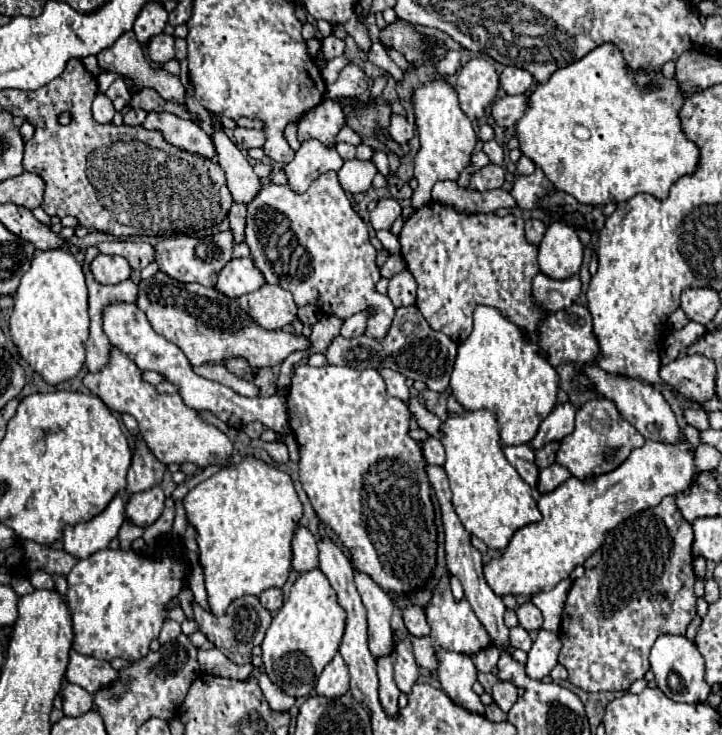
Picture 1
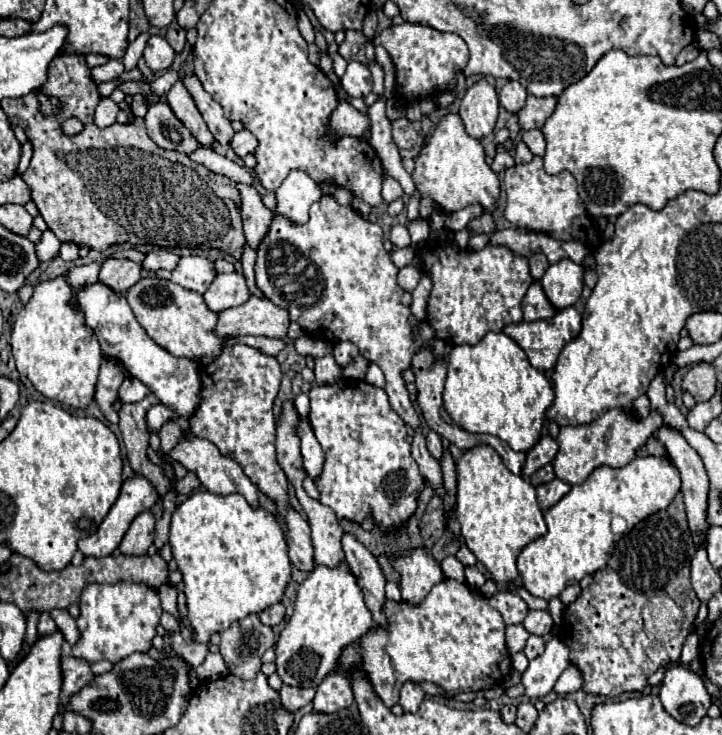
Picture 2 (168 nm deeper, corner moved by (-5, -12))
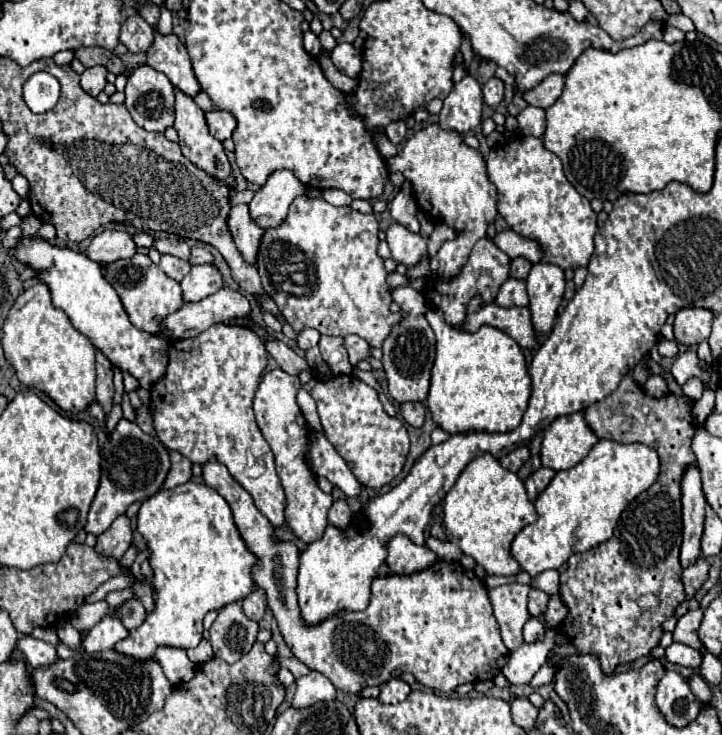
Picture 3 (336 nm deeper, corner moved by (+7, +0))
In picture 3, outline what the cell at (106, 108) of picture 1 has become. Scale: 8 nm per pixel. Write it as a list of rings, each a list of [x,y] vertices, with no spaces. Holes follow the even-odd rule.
[[[100,64],[92,66],[92,68],[86,68],[80,84],[90,96],[98,96],[98,92],[102,92],[104,86],[106,86],[106,74],[108,74],[108,70]]]

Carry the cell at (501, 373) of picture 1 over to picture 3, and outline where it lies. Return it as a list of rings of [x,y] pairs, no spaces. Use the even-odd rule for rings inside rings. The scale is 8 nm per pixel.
[[[430,308],[426,318],[436,334],[436,360],[426,400],[432,420],[448,434],[514,430],[530,398],[530,376],[522,348],[494,326],[482,326],[472,334],[452,328],[444,316],[440,316],[438,308]]]

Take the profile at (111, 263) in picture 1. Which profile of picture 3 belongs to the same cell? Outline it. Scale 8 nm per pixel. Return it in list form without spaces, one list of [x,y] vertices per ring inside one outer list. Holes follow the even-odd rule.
[[[104,230],[92,238],[86,254],[98,264],[110,264],[120,258],[132,258],[136,254],[136,244],[128,232]]]

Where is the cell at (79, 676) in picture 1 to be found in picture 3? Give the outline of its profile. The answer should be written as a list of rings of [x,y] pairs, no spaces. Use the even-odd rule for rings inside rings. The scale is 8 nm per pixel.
[[[20,636],[18,638],[18,650],[24,652],[26,662],[32,668],[48,666],[48,664],[52,664],[52,662],[58,660],[56,648],[52,644],[46,644],[44,640],[36,640],[32,636]]]

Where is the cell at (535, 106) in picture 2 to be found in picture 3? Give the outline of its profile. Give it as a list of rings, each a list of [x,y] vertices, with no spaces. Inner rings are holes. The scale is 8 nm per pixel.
[[[552,74],[544,82],[540,82],[534,90],[524,94],[524,100],[530,106],[540,106],[540,108],[550,108],[558,96],[564,90],[564,74]]]

